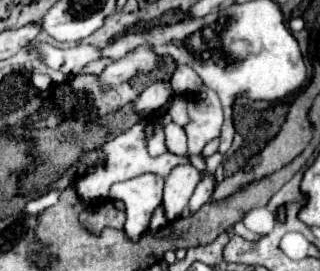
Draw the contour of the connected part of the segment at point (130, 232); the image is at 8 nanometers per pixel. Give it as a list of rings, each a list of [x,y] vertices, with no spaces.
[[[152,173],[112,185],[110,197],[126,203],[126,221],[122,231],[130,243],[138,243],[144,231],[148,231],[154,211],[162,205],[162,189],[164,179]]]

